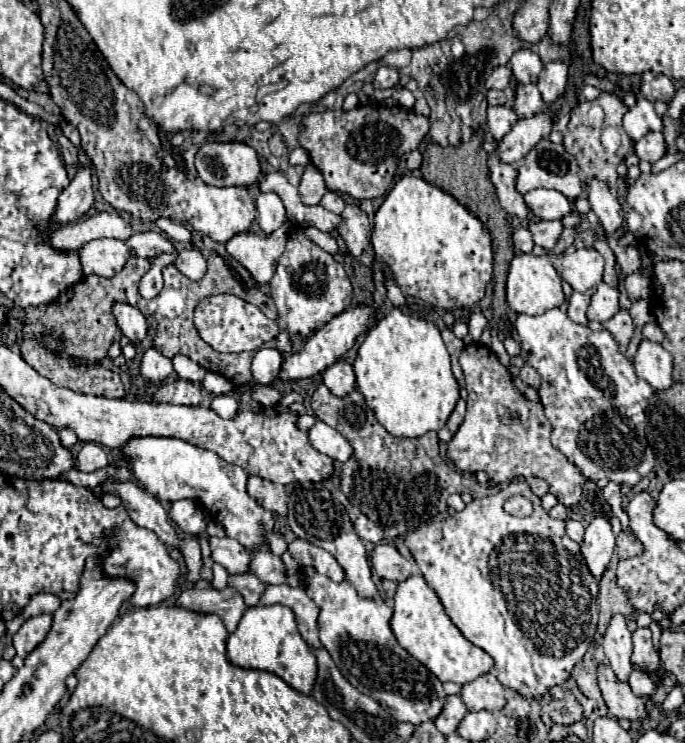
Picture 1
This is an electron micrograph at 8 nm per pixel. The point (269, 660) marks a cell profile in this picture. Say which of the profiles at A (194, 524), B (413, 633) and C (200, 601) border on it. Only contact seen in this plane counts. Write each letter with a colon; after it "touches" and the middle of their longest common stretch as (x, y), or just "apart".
A: apart
B: apart
C: touches (240, 620)

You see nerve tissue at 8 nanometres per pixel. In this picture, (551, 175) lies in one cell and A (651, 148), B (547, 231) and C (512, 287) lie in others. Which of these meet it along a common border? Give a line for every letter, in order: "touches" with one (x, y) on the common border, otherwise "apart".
A: apart
B: apart
C: apart

